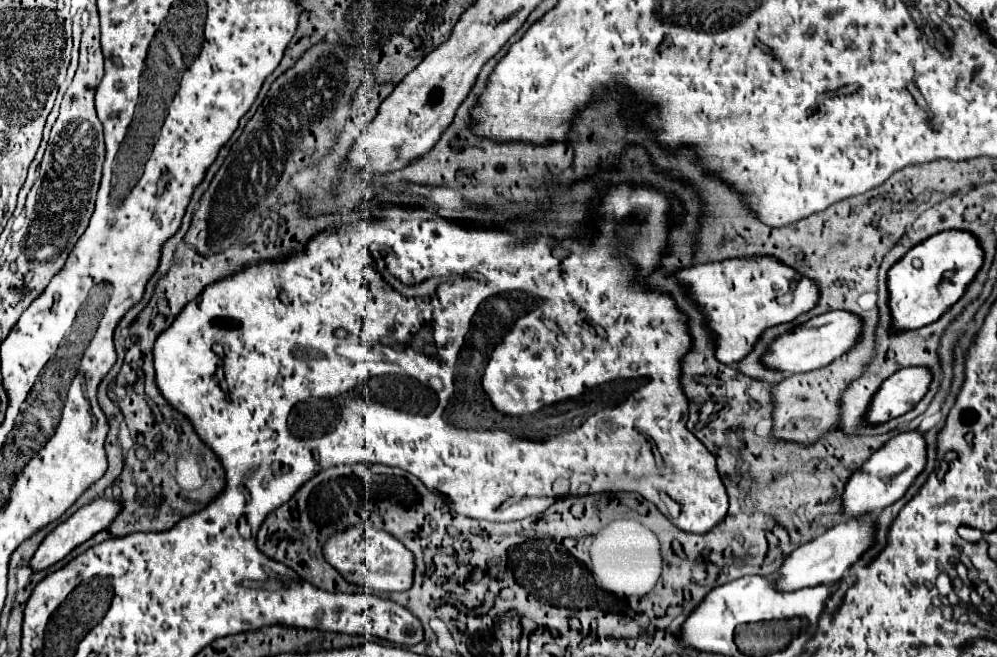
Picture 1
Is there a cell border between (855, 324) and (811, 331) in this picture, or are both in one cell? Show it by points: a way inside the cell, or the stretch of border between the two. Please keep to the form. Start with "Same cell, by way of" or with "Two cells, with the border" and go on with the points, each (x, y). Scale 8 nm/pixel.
Same cell, by way of (815, 334)

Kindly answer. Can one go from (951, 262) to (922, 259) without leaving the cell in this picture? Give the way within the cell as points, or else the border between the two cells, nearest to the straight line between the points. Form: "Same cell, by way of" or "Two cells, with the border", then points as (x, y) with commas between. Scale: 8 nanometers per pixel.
Same cell, by way of (937, 256)

